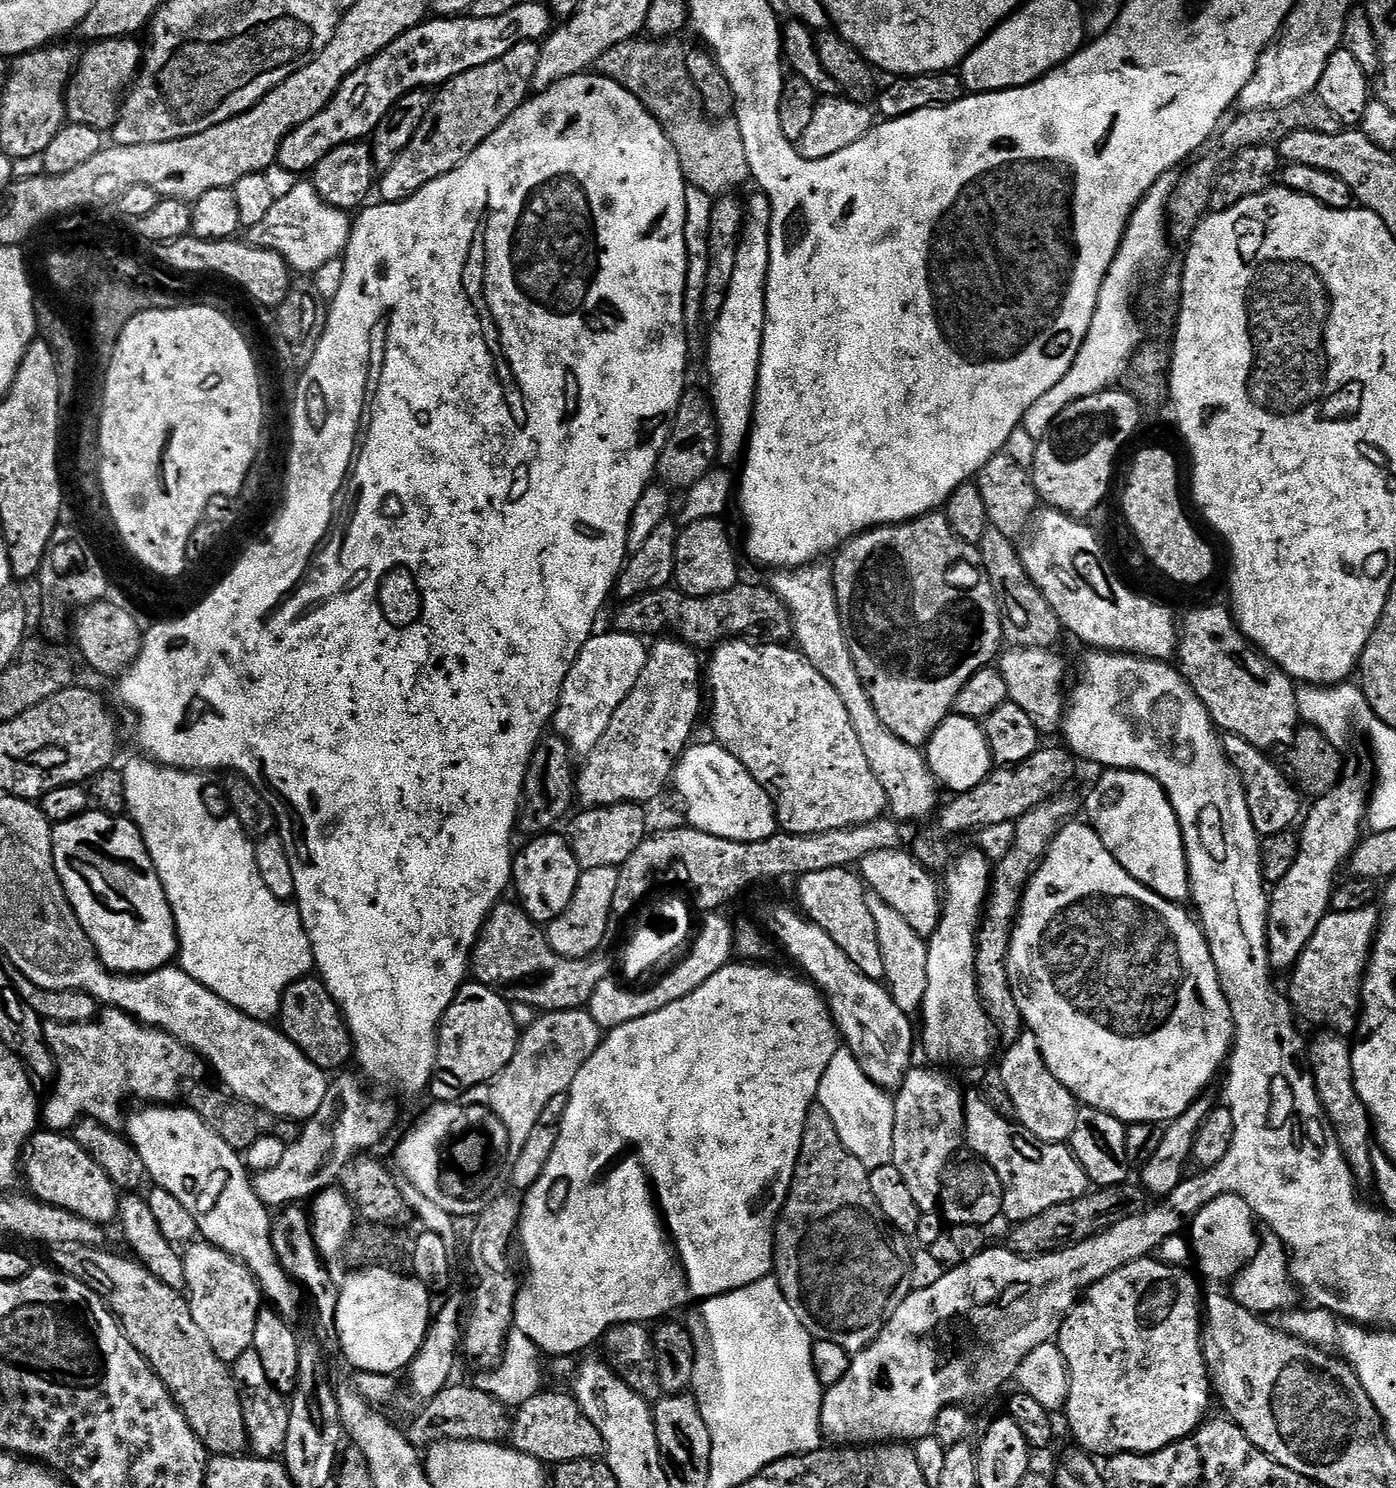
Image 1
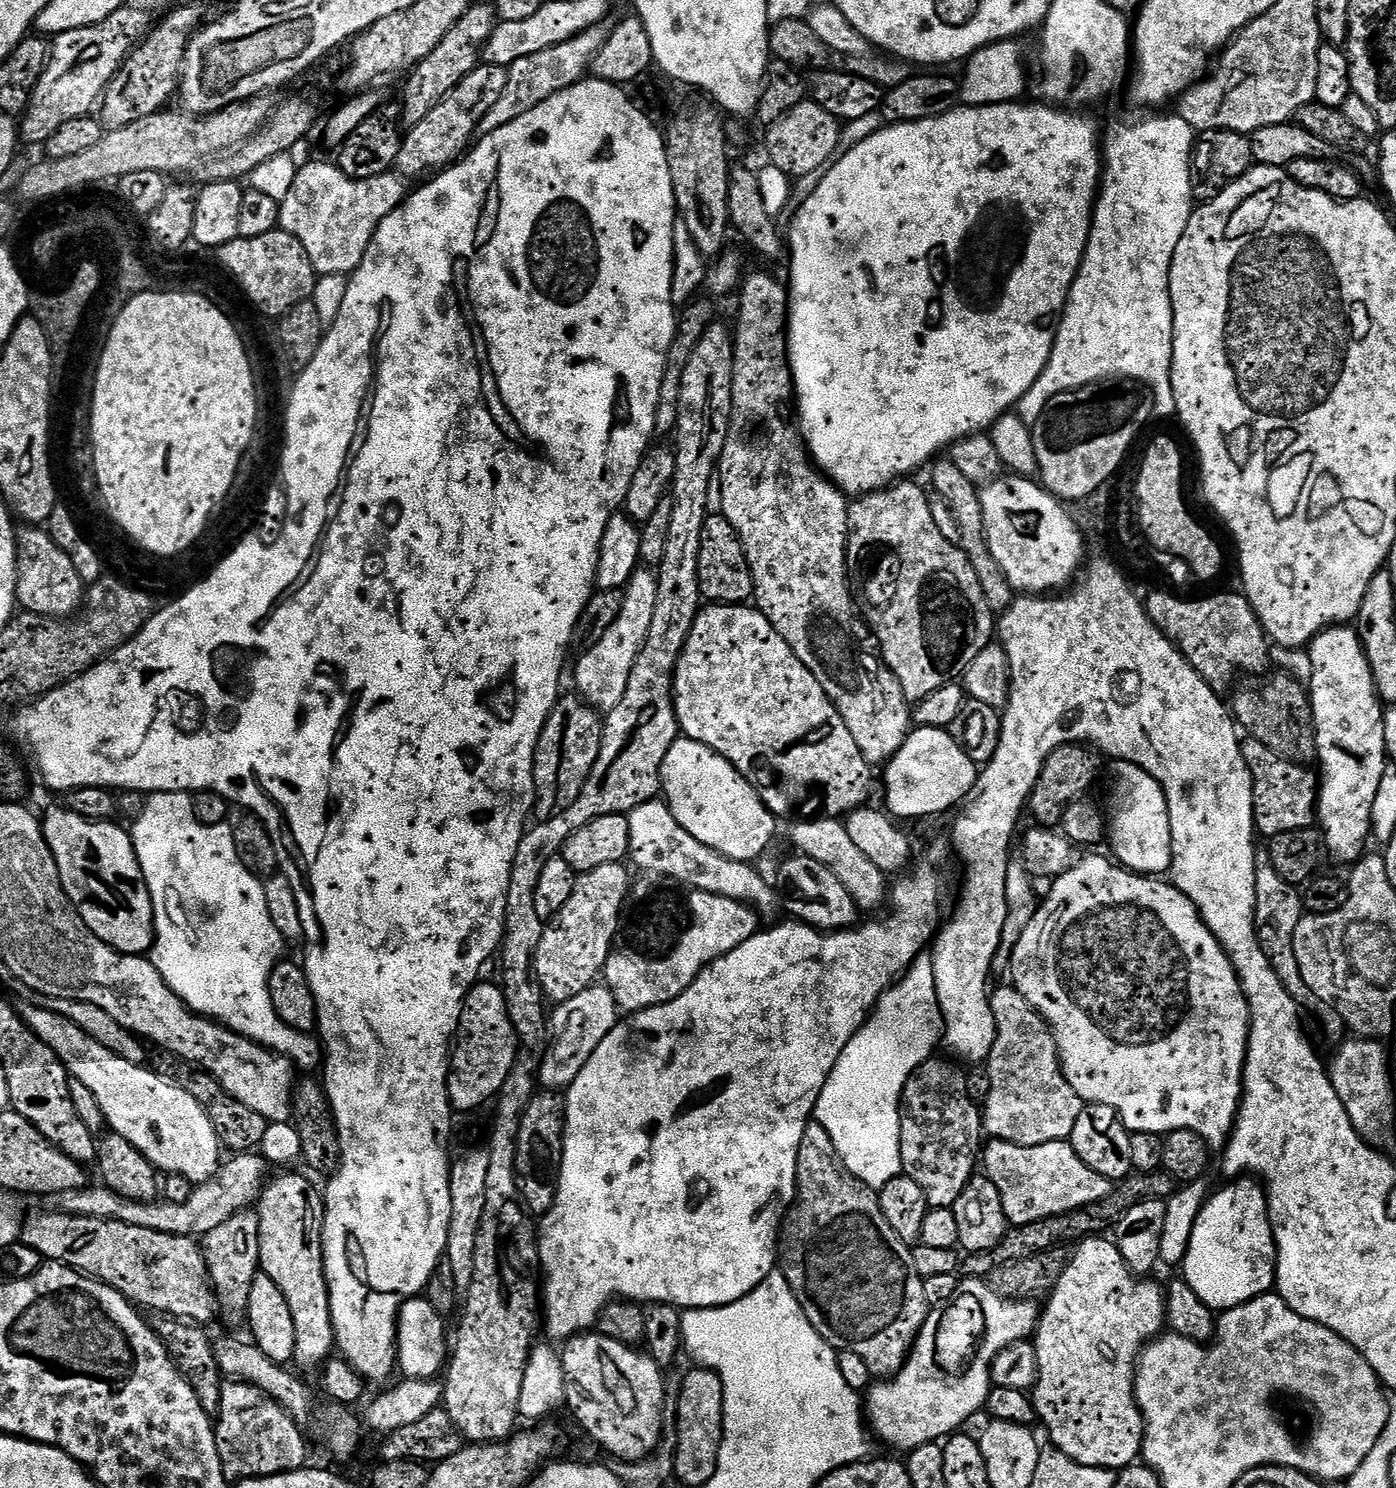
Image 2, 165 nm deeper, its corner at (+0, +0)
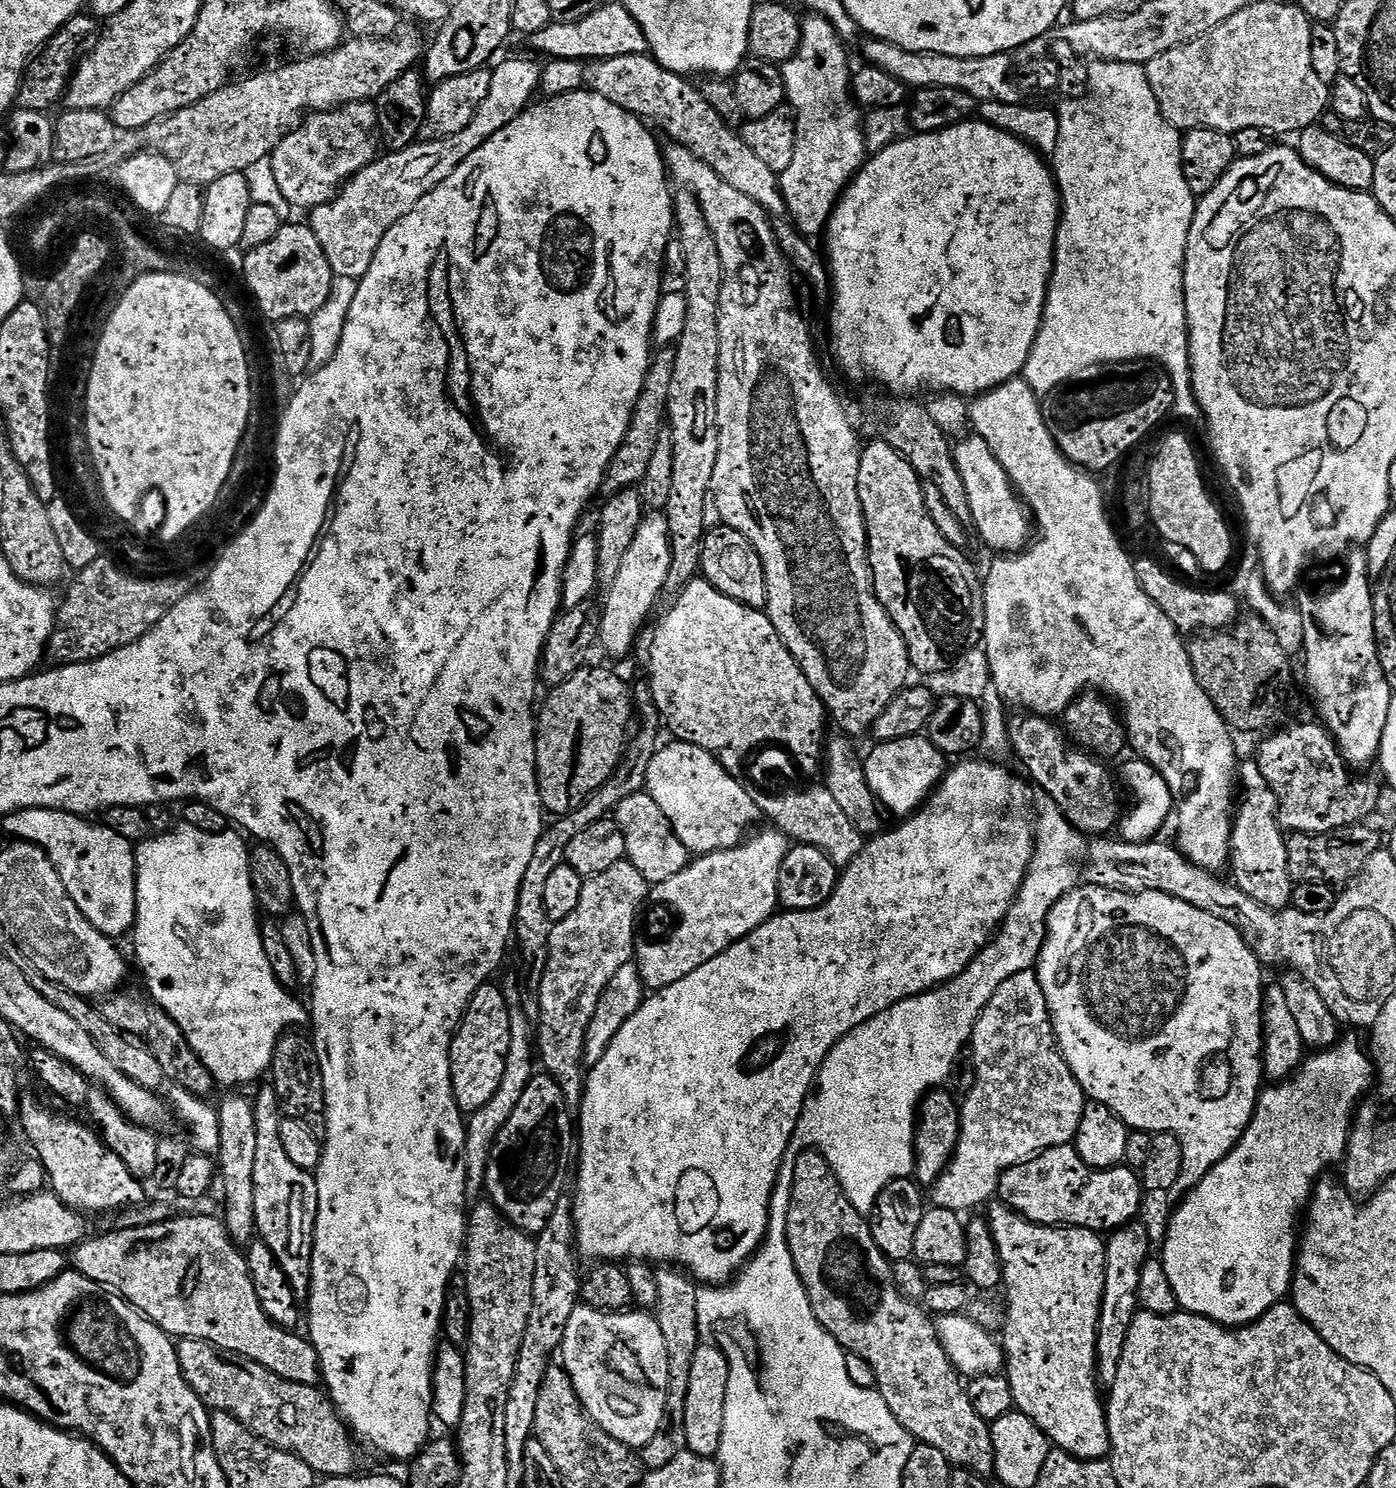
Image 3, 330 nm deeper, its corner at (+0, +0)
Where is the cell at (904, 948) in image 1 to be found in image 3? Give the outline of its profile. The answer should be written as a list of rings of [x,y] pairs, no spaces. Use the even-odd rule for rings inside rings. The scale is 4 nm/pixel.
[[[820,782],[806,787],[800,794],[787,796],[785,799],[769,799],[767,796],[755,796],[754,802],[758,806],[761,817],[769,820],[771,827],[788,837],[789,841],[796,844],[814,846],[822,850],[838,866],[849,864],[852,859],[864,848],[865,837],[846,818],[846,813],[838,807],[834,794]]]

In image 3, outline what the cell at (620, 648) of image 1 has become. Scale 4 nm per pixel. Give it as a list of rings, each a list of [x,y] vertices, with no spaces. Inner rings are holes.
[[[660,514],[645,515],[638,526],[638,534],[634,534],[634,543],[630,545],[630,550],[626,550],[626,558],[622,558],[622,570],[618,570],[618,578],[614,578],[607,589],[608,597],[602,600],[598,644],[604,647],[606,655],[616,660],[631,652],[633,655],[638,637],[649,623],[648,615],[655,610],[656,603],[662,597],[671,561],[667,519]]]

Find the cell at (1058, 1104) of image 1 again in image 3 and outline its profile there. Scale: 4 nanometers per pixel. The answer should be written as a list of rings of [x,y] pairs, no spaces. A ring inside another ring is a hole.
[[[1035,971],[1014,974],[1014,978],[1006,978],[1006,982],[998,986],[994,998],[986,1002],[982,1014],[976,1019],[970,1053],[976,1067],[976,1081],[960,1104],[958,1146],[948,1169],[930,1188],[930,1200],[935,1207],[961,1214],[967,1214],[979,1204],[987,1205],[997,1195],[1000,1179],[1007,1168],[1039,1156],[1048,1148],[1072,1144],[1076,1138],[1078,1122],[1082,1122],[1086,1103],[1082,1086],[1074,1078],[1056,1043],[1046,994],[1042,994],[1042,986]]]

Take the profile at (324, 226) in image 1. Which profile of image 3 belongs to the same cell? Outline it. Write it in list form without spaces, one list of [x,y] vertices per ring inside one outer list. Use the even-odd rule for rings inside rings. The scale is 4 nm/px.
[[[504,60],[492,72],[490,94],[486,102],[474,114],[474,122],[466,126],[466,130],[444,140],[417,142],[401,152],[388,152],[367,164],[356,176],[351,176],[330,202],[311,209],[310,226],[314,230],[314,238],[322,245],[322,250],[332,267],[333,277],[341,276],[359,281],[370,270],[370,262],[374,262],[374,254],[378,254],[378,246],[382,246],[382,238],[386,238],[386,230],[398,222],[398,218],[406,218],[430,190],[434,190],[478,146],[482,146],[502,126],[510,126],[514,118],[518,118],[533,103],[532,95],[540,88],[541,65],[532,60]]]

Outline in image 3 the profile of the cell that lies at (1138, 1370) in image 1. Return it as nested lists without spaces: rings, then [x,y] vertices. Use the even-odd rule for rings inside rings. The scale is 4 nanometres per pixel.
[[[996,1202],[987,1209],[986,1219],[990,1230],[994,1234],[994,1242],[998,1246],[1000,1261],[1004,1267],[1003,1287],[1008,1287],[1006,1295],[1006,1307],[1008,1317],[1004,1323],[1002,1343],[1006,1357],[1006,1375],[1010,1382],[1010,1390],[1014,1390],[1014,1402],[1016,1408],[1022,1414],[1026,1414],[1057,1449],[1068,1452],[1080,1460],[1104,1460],[1111,1453],[1112,1443],[1108,1437],[1108,1414],[1105,1401],[1100,1400],[1101,1385],[1096,1379],[1096,1335],[1098,1334],[1098,1322],[1100,1321],[1100,1307],[1102,1306],[1102,1294],[1104,1293],[1104,1267],[1106,1266],[1106,1254],[1104,1253],[1105,1241],[1089,1228],[1074,1228],[1071,1226],[1041,1226],[1030,1222],[1024,1216],[1007,1208],[1003,1202]]]

